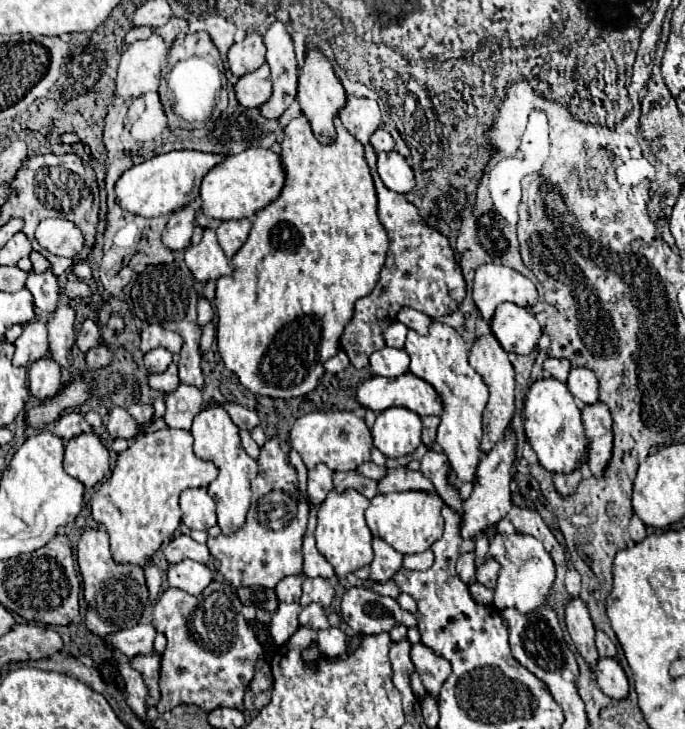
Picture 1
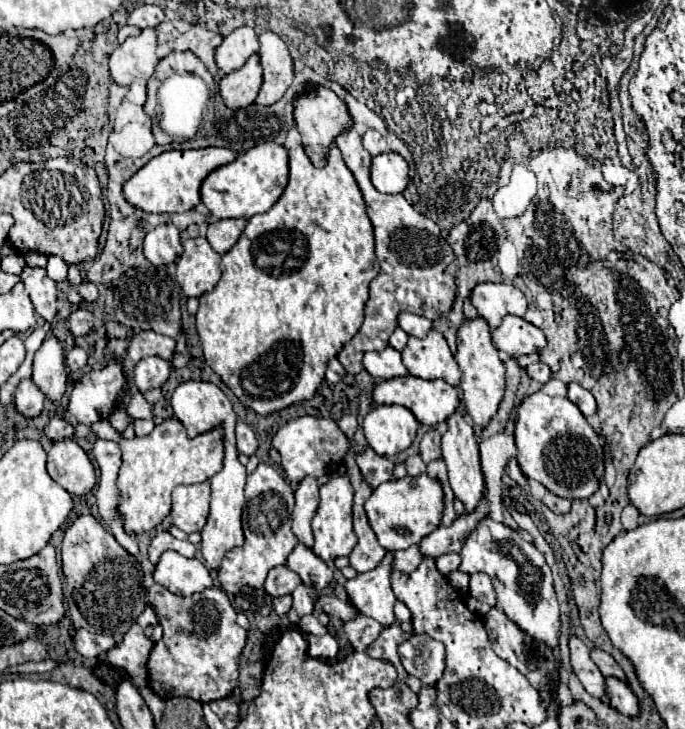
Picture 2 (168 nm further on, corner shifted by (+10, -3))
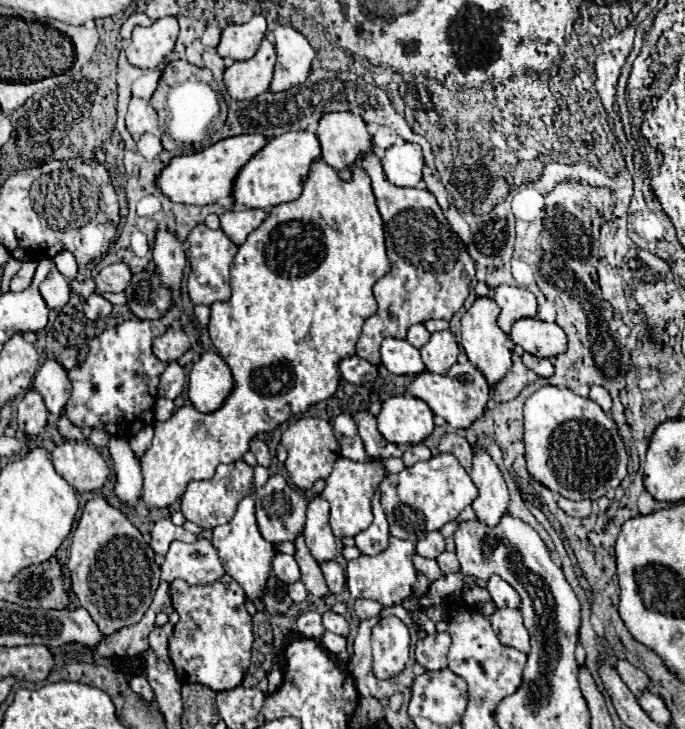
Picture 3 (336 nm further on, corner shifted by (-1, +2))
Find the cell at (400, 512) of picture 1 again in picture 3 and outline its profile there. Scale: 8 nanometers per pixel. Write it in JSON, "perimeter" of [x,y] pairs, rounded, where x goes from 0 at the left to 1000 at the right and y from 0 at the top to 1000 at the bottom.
{"perimeter":[[[639,621],[578,652],[564,652],[552,671],[569,731],[599,742],[613,742],[628,728],[639,728],[654,715],[663,715],[698,682],[695,665],[660,621]]]}

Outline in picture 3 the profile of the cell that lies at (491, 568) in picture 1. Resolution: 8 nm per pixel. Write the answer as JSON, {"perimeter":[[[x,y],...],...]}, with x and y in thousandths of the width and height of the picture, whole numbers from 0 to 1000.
{"perimeter":[[[718,789],[712,794],[712,813],[718,819],[718,824],[724,827],[724,833],[745,833],[745,835],[759,835],[762,822],[759,816],[727,789]]]}

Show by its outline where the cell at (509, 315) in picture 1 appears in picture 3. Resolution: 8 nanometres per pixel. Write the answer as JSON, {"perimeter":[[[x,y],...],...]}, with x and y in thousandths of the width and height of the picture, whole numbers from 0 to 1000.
{"perimeter":[[[782,435],[753,440],[745,462],[765,481],[797,492],[820,487],[829,473],[826,457],[812,443],[794,443]]]}

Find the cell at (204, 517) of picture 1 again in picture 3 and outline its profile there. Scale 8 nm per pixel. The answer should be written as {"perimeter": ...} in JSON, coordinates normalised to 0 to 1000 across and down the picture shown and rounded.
{"perimeter":[[[353,630],[342,635],[321,635],[309,657],[274,663],[274,671],[263,687],[266,704],[272,715],[280,715],[295,726],[312,726],[315,720],[327,720],[342,709],[347,690],[368,676],[368,665],[371,665],[371,641],[365,641]]]}

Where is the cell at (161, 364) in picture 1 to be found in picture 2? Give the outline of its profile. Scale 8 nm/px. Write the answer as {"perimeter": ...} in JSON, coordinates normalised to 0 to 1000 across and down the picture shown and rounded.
{"perimeter":[[[229,488],[209,491],[197,502],[197,529],[206,538],[212,538],[218,532],[235,532],[247,516],[250,516],[247,497],[238,491],[229,491]]]}

